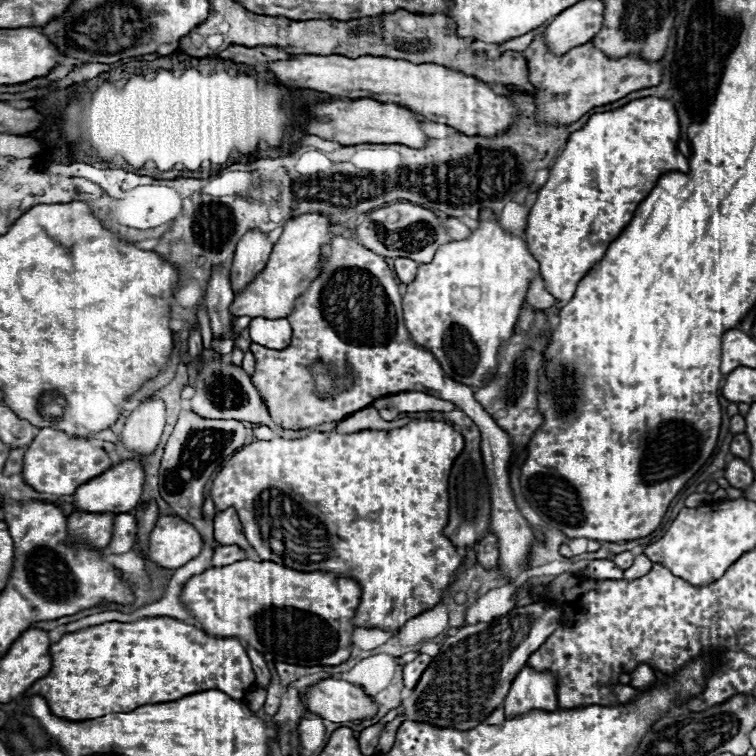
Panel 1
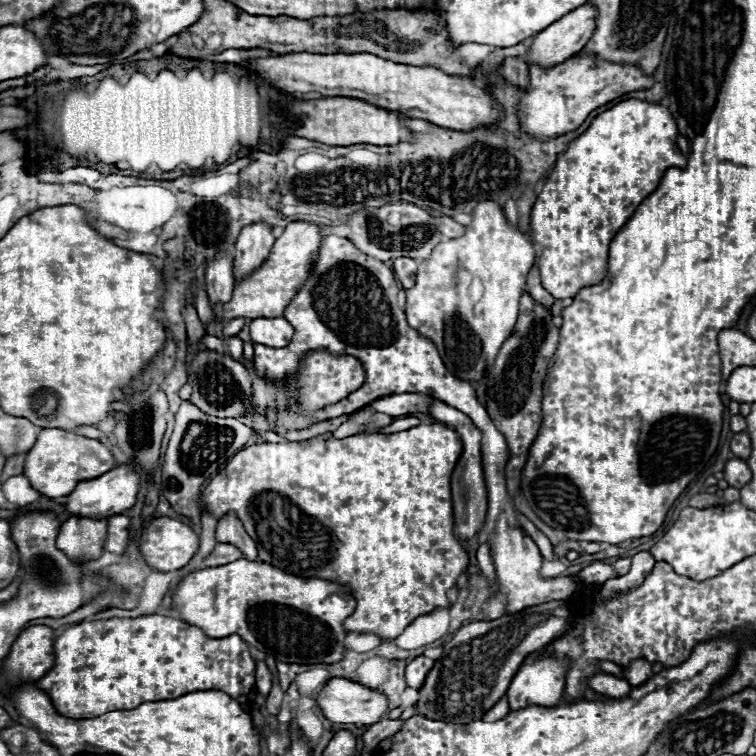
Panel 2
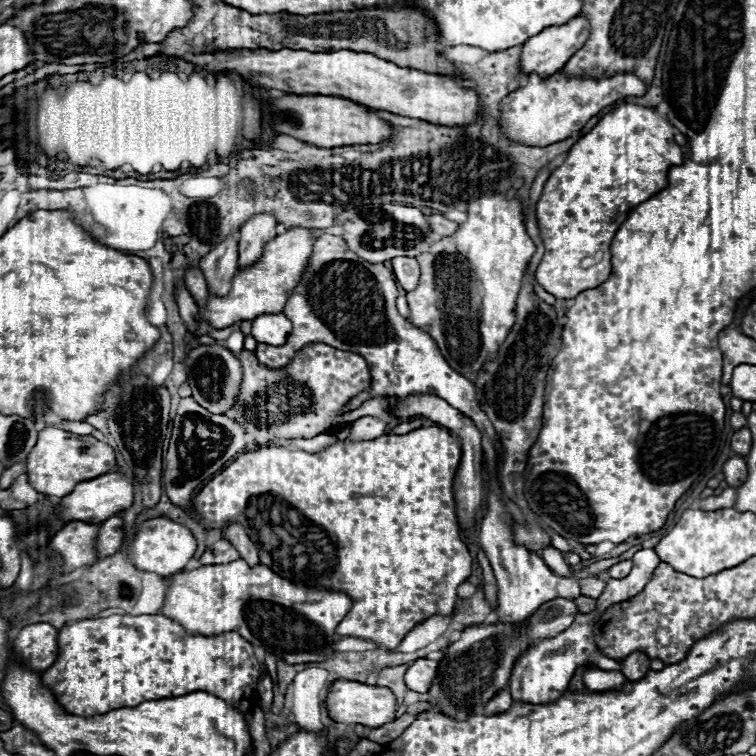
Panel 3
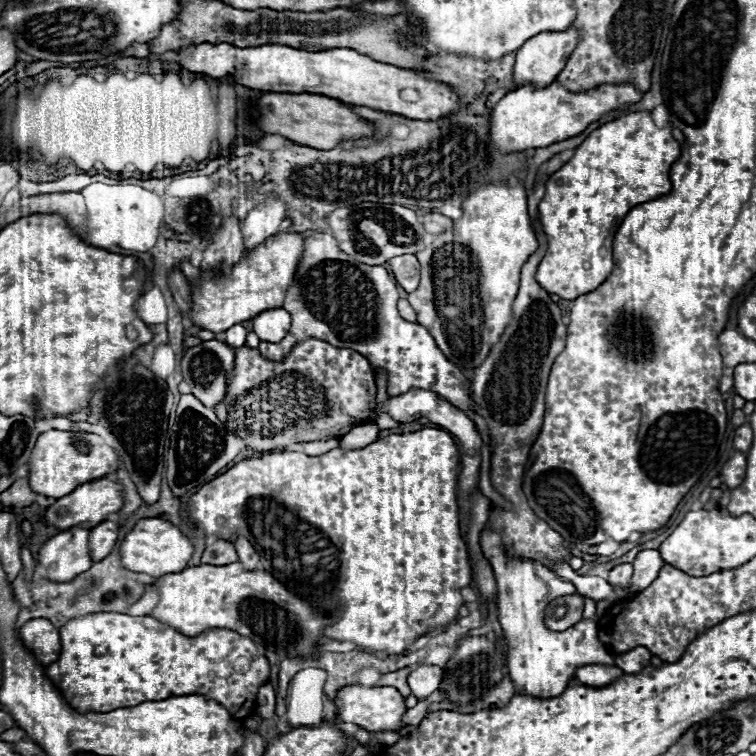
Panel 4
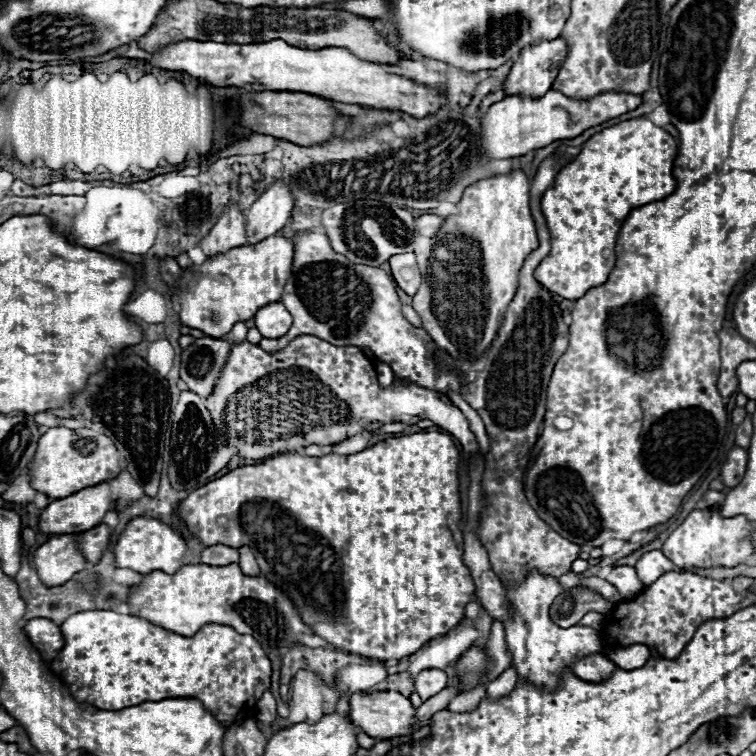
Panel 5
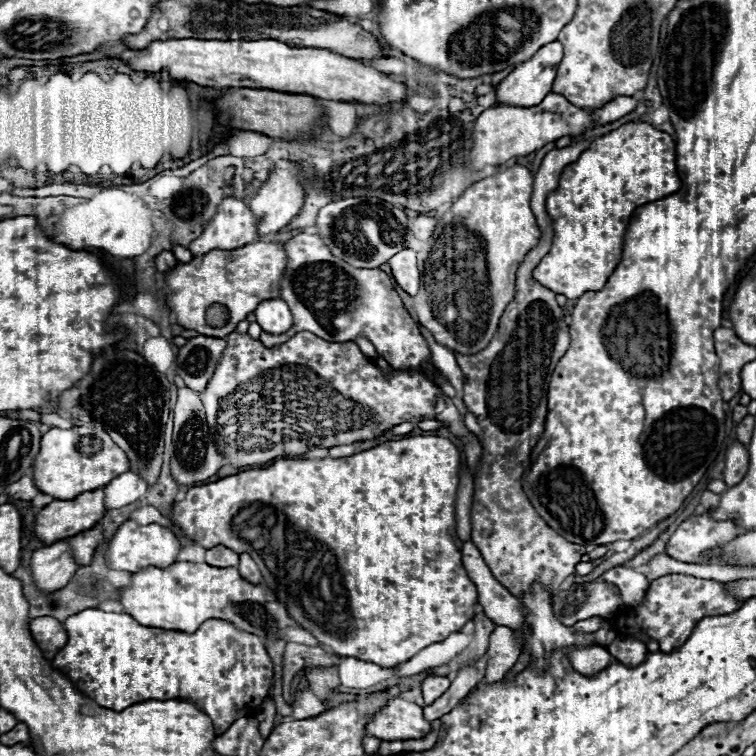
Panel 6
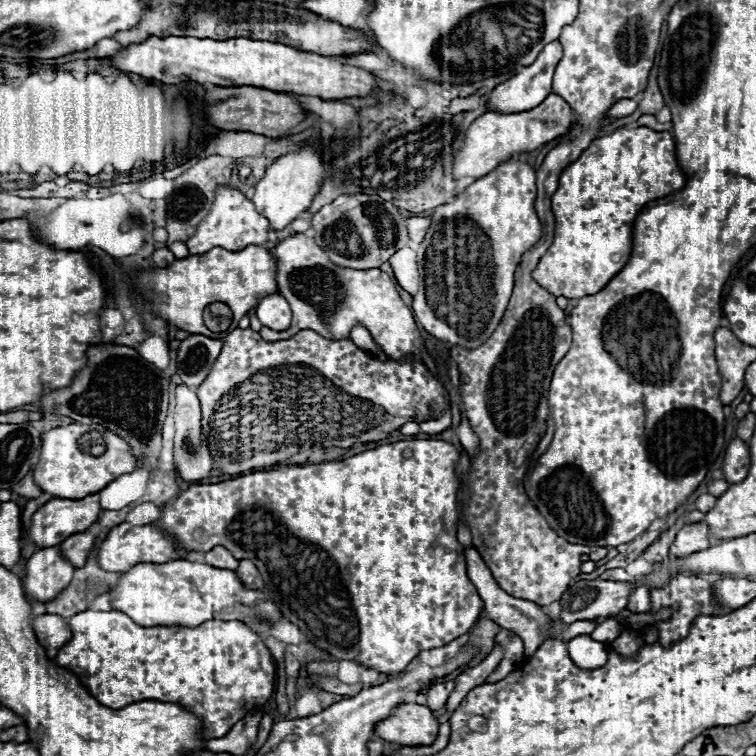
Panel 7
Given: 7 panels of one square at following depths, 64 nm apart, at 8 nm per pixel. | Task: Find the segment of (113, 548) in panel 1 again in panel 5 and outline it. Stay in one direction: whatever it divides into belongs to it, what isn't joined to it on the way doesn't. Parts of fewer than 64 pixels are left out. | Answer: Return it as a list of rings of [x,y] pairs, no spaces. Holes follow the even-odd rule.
[[[100,524],[100,526],[90,528],[88,532],[84,532],[80,536],[78,550],[82,552],[86,562],[96,564],[96,560],[100,560],[100,556],[102,556],[102,552],[104,552],[108,542],[110,542],[110,526]]]

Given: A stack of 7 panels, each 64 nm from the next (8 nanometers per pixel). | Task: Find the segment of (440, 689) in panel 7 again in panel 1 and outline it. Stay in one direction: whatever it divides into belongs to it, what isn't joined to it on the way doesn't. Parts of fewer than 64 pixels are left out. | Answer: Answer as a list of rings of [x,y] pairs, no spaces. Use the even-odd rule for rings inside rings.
[[[418,654],[412,662],[408,662],[408,664],[404,666],[404,684],[406,684],[406,688],[414,688],[414,686],[418,684],[420,676],[424,674],[424,670],[428,668],[430,662],[432,662],[430,656]]]

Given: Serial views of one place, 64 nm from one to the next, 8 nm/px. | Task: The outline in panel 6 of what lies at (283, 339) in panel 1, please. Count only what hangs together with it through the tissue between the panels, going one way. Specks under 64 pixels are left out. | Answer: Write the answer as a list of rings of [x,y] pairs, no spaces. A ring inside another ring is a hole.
[[[282,298],[264,300],[256,310],[256,322],[262,326],[264,332],[280,334],[286,332],[292,326],[292,314],[288,310],[288,304]]]

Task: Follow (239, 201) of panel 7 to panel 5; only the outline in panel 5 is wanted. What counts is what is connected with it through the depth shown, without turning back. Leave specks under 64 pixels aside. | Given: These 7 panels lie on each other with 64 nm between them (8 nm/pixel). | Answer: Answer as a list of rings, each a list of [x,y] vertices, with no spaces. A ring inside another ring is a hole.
[[[232,202],[224,208],[212,230],[198,242],[198,248],[202,248],[206,256],[214,256],[218,252],[228,252],[246,244],[246,216],[242,214],[240,206]]]

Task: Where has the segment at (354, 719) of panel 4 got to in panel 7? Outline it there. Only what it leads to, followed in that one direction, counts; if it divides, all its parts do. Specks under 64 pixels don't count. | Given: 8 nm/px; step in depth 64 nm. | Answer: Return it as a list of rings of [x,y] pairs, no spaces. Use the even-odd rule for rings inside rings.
[[[400,704],[390,718],[382,720],[376,726],[376,734],[380,738],[400,746],[430,746],[438,738],[438,730],[440,730],[438,718],[432,714],[428,706],[420,706],[420,704]]]

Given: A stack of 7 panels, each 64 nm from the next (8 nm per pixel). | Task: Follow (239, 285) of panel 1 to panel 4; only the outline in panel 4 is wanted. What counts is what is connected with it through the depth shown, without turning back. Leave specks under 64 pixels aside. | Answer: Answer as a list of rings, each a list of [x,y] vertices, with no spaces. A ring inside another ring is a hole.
[[[270,194],[254,210],[250,210],[246,220],[242,222],[244,248],[252,250],[262,244],[268,236],[274,236],[282,220],[286,220],[286,204],[278,196]]]

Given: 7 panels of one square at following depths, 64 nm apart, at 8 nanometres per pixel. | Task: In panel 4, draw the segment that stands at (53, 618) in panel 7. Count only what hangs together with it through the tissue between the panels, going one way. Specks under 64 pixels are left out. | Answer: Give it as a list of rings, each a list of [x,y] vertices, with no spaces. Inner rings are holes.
[[[34,618],[20,628],[20,638],[24,646],[36,656],[44,666],[52,664],[60,656],[60,634],[58,628],[46,618]]]

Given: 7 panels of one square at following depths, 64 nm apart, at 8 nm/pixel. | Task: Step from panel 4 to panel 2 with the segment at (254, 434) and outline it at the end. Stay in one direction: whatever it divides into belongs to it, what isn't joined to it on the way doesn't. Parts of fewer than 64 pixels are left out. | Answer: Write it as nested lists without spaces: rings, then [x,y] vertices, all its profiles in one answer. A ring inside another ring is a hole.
[[[324,348],[310,350],[302,356],[298,370],[286,378],[286,382],[272,382],[270,378],[256,372],[254,364],[246,364],[246,370],[252,378],[252,392],[248,398],[250,414],[242,416],[240,420],[250,426],[256,434],[260,432],[276,432],[276,428],[284,430],[306,430],[318,424],[320,420],[314,418],[314,412],[324,410],[332,404],[338,404],[348,394],[358,390],[364,384],[366,372],[362,362],[354,356],[330,354]]]

